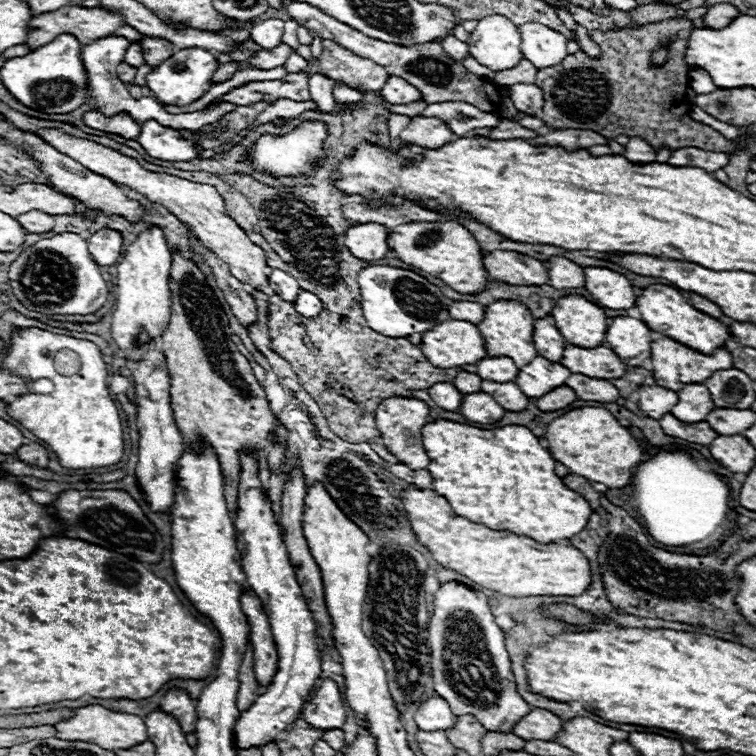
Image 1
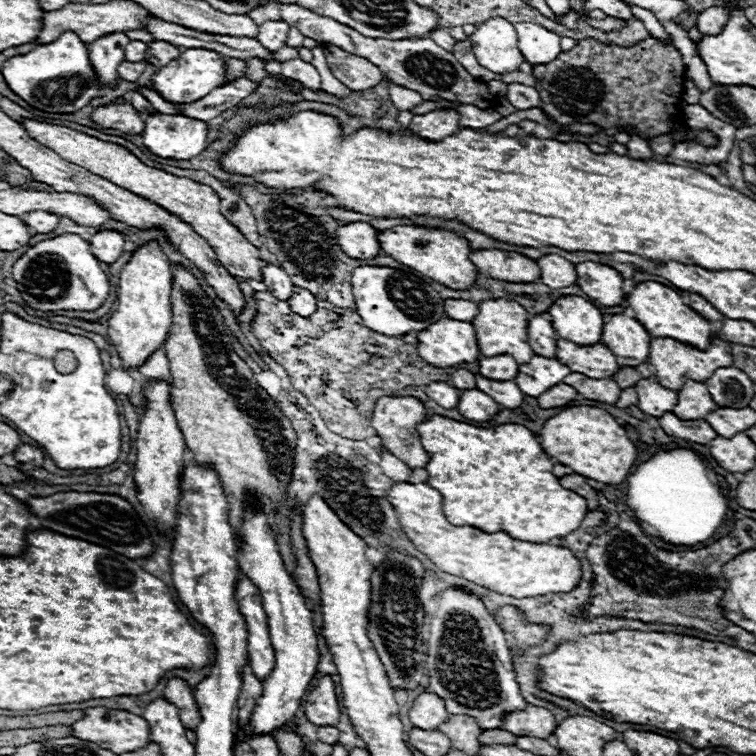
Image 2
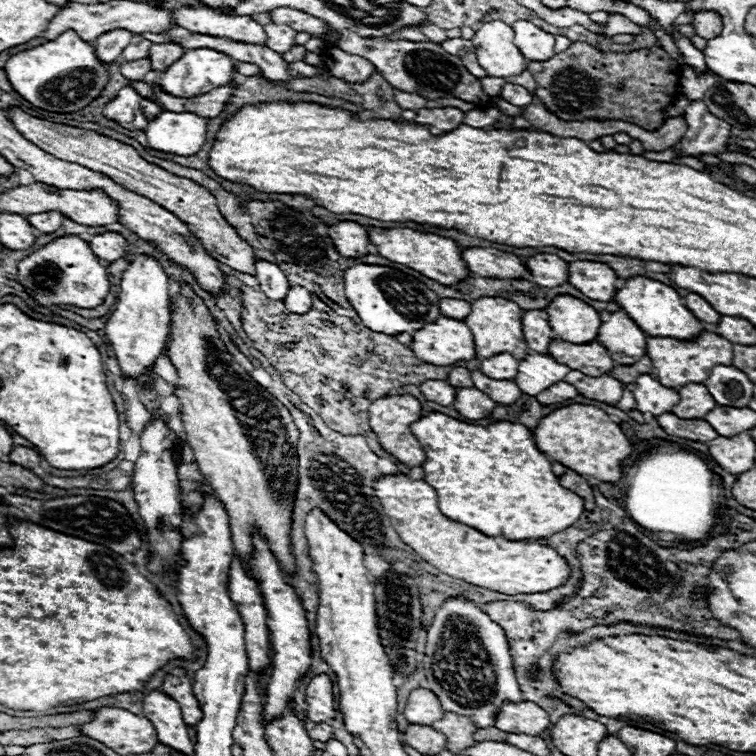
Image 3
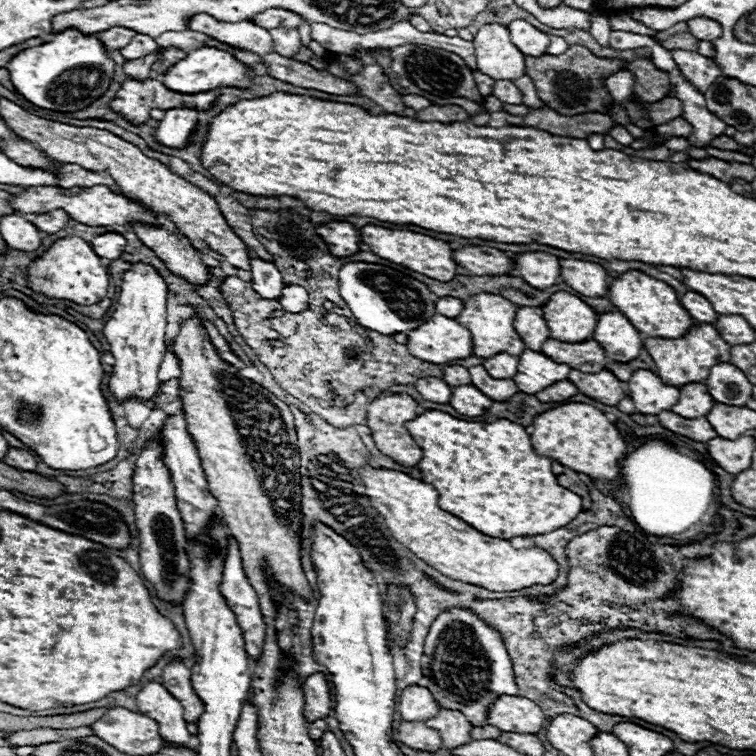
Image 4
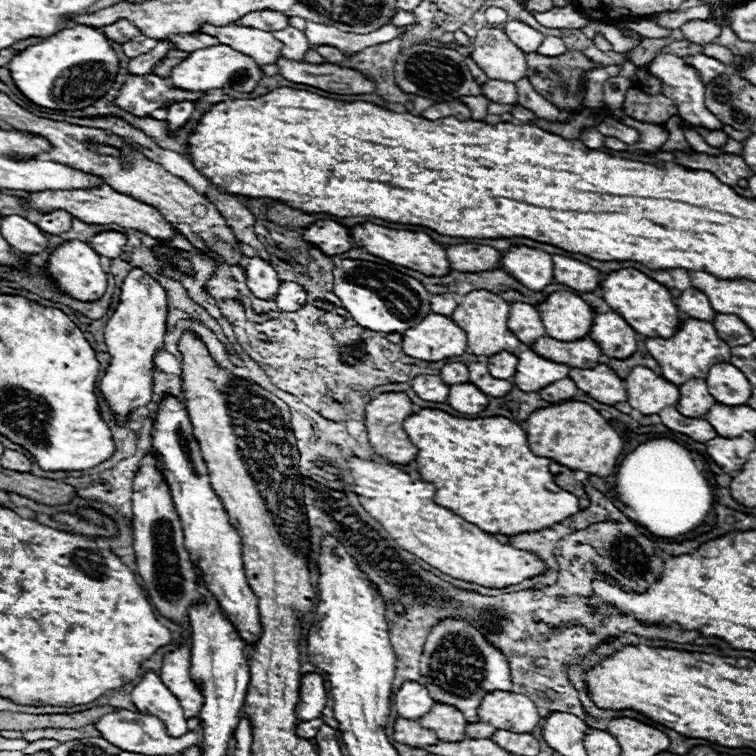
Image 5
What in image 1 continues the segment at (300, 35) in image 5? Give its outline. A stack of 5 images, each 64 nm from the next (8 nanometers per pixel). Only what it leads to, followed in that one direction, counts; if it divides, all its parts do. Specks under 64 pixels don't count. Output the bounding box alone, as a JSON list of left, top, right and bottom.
[250,18,284,48]

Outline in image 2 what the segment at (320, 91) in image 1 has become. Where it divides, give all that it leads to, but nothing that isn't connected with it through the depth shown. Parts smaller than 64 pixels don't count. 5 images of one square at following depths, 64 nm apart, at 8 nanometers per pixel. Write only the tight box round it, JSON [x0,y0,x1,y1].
[282,58,323,91]

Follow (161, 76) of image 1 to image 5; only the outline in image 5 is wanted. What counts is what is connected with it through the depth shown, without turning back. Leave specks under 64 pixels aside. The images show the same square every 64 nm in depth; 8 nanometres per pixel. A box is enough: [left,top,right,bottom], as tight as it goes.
[168,44,262,92]

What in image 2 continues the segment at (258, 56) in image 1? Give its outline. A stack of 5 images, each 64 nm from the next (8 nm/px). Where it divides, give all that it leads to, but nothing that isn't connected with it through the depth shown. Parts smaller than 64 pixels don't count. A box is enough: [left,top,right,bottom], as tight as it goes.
[270,48,298,62]

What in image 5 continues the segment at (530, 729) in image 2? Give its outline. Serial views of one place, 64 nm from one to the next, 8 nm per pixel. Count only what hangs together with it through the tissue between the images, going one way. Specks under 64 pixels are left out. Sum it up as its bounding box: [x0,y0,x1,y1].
[478,692,542,732]

